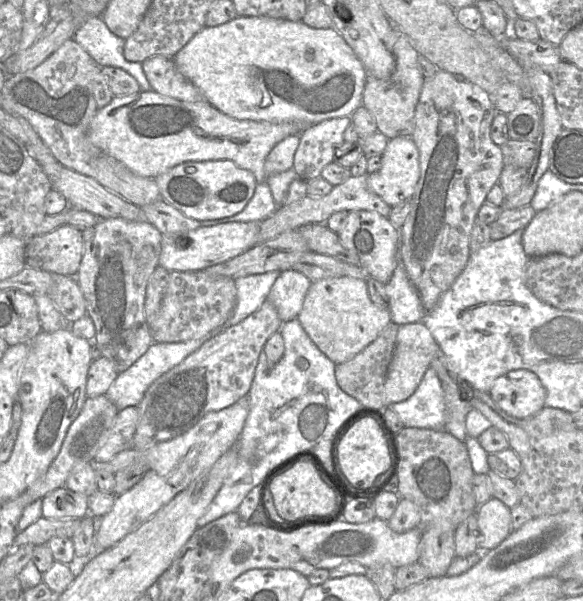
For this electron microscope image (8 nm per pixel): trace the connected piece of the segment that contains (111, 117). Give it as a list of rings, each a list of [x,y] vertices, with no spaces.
[[[150,90],[127,96],[114,96],[106,106],[97,110],[90,123],[88,138],[95,147],[140,177],[153,179],[185,162],[229,160],[250,171],[259,184],[267,180],[264,162],[273,147],[288,136],[300,135],[306,128],[307,126],[300,122],[236,120],[218,111],[207,101],[185,102]]]

